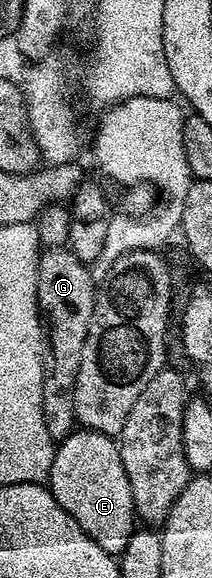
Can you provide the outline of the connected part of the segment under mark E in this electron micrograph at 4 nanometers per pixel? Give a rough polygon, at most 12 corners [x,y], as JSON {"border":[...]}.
{"border":[[74,430],[47,487],[103,550],[135,530],[118,441]]}

